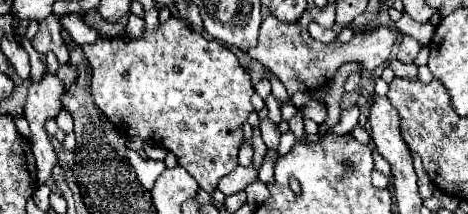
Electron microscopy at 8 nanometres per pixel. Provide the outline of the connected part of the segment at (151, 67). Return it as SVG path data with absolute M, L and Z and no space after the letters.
M172 16L166 24L160 24L158 30L144 30L138 40L126 34L116 38L98 38L94 44L82 46L82 50L92 66L90 94L96 106L126 138L140 136L146 142L160 142L176 154L178 164L184 166L206 192L212 192L218 186L218 180L238 166L236 158L244 142L242 126L248 114L254 112L250 102L254 86L248 72L240 66L238 58L226 44L192 32L180 18Z

